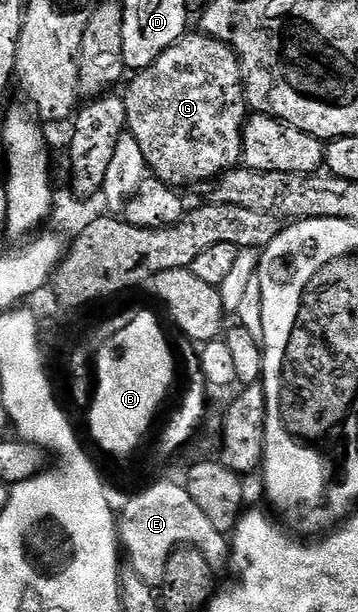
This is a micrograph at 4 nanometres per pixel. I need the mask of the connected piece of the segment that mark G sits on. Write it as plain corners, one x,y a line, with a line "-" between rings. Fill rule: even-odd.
186,33
174,45
170,45
170,49
163,51
158,57
158,61
154,61
154,65
135,72
131,76
132,80
130,80
131,78
127,80
127,83
129,82
128,88
122,91
128,117
127,130
138,141
138,145
142,145
142,153
148,162
149,172
155,178
161,179
163,183
171,183
177,189
183,188
183,183
200,183
203,179
208,179
207,181
215,180
224,172
232,170
233,167
241,166
244,157
244,125
250,115
248,98
244,95
244,69
234,48
209,35
203,33
192,34

